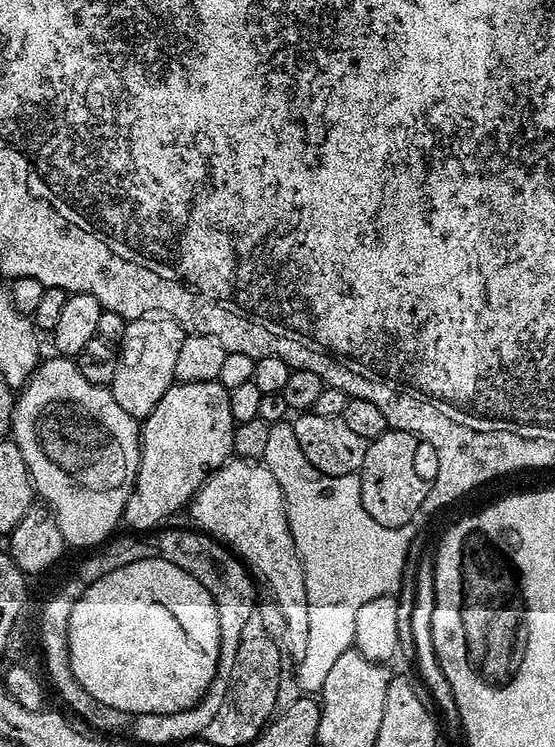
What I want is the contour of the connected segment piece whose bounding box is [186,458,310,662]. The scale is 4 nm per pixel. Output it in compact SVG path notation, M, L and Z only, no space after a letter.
M229 459L227 464L217 468L205 480L202 487L192 497L192 503L186 509L191 523L199 531L208 533L226 548L231 548L257 577L264 579L266 587L272 591L271 599L276 602L286 620L286 648L292 651L293 661L306 658L306 638L310 634L310 614L306 602L306 578L300 555L296 553L296 543L290 534L288 515L284 509L282 486L278 486L278 478L270 474L263 462L255 460Z

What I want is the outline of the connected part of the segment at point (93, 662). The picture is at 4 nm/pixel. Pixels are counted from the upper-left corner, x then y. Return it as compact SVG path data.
M161 556L146 558L145 561L129 559L126 564L117 563L116 568L110 574L102 574L95 582L87 585L84 593L74 602L74 610L70 614L69 622L70 670L78 686L90 694L91 698L96 698L100 705L129 712L133 717L142 714L170 714L174 711L186 710L199 703L215 676L216 667L220 661L221 627L222 621L214 606L214 600L210 598L206 586L198 582L198 578L190 578L186 570L174 566L174 562L166 562Z

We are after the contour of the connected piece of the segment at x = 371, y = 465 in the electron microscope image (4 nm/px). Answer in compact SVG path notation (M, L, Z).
M392 428L369 439L367 446L366 458L358 473L360 501L366 514L387 528L401 528L403 524L413 523L417 519L416 511L419 513L424 507L424 499L430 487L429 481L424 481L416 469L416 436Z

